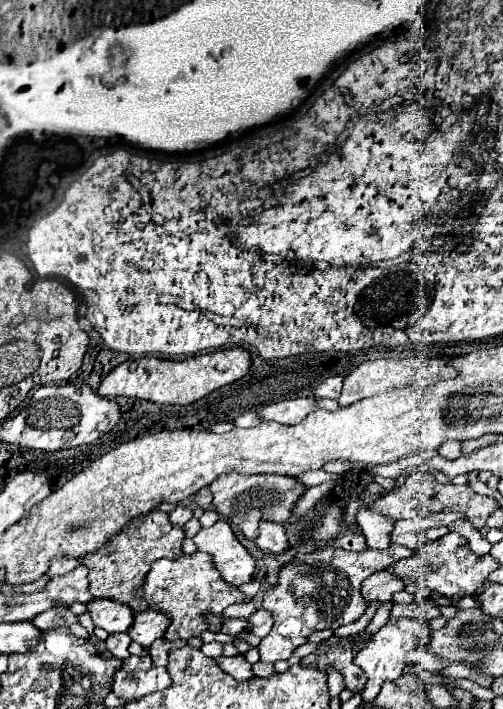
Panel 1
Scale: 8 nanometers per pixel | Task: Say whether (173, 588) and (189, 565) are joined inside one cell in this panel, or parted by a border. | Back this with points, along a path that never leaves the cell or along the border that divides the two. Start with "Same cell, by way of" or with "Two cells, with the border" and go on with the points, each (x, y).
Same cell, by way of (187, 580)

